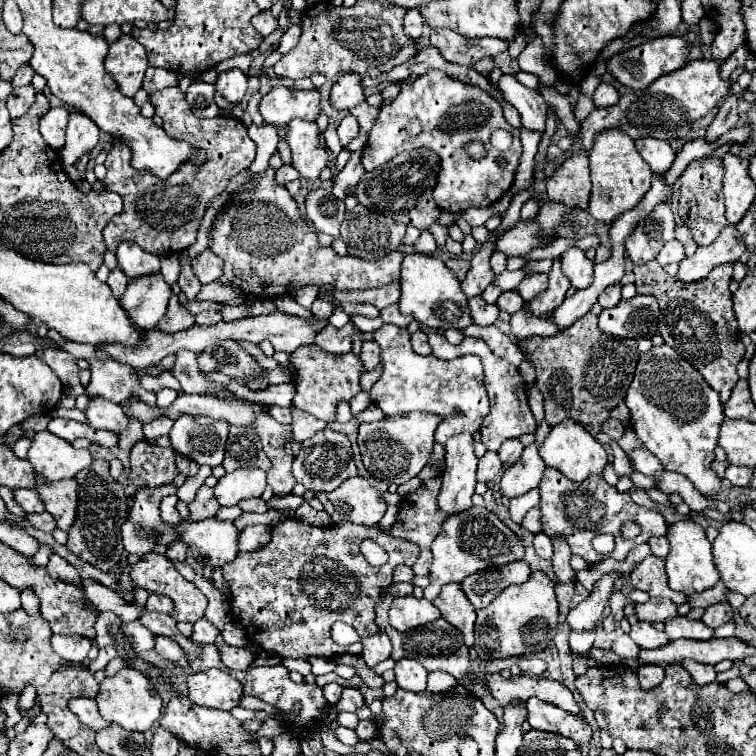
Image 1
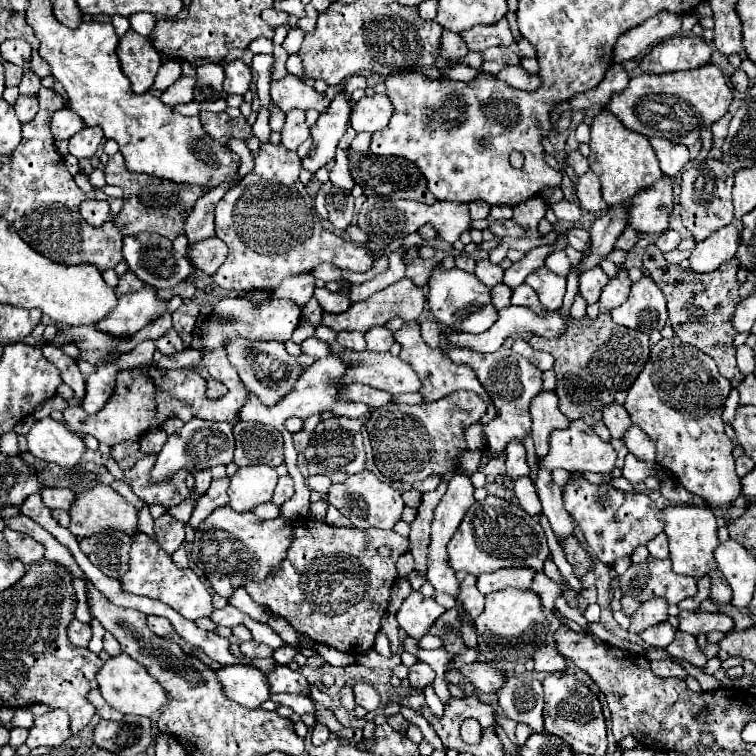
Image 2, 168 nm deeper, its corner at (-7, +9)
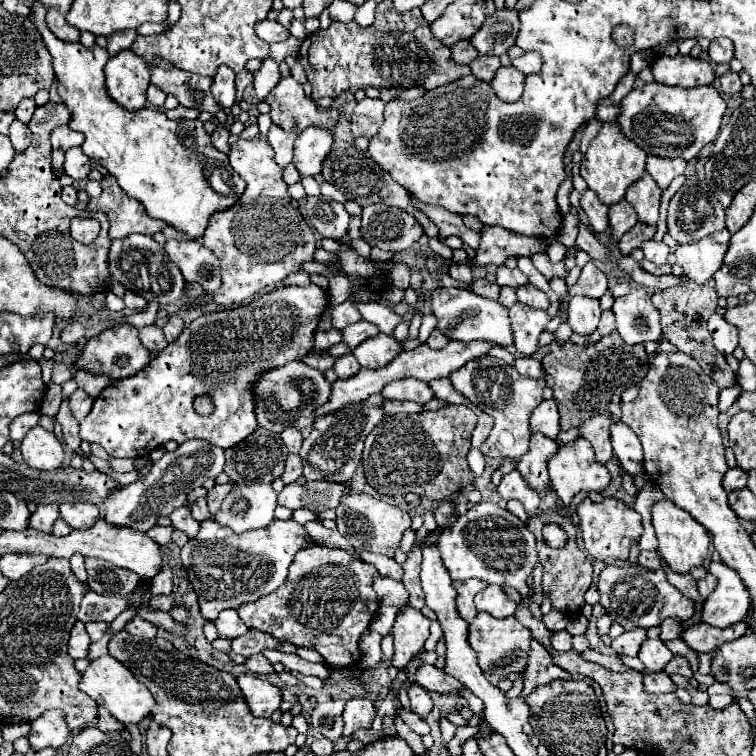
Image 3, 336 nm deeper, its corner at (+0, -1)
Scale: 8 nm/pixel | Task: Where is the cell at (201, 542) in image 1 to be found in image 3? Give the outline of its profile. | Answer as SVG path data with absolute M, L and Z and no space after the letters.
M205 521L201 523L197 539L191 539L181 549L181 563L199 599L199 611L205 621L215 621L223 609L237 609L249 601L257 601L273 593L285 583L289 563L301 547L309 547L315 541L309 537L303 525L295 521L273 521L269 527L235 535L229 527Z

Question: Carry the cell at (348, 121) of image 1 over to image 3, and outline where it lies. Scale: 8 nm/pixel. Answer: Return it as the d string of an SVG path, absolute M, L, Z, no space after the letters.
M365 97L363 101L359 101L351 115L353 135L355 137L361 137L361 135L373 137L383 123L383 107L385 107L385 103L381 99Z

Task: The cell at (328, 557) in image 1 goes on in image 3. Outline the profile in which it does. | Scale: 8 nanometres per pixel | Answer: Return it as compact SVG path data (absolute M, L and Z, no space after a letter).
M311 545L311 547L307 547L307 549L301 549L301 551L295 555L295 561L293 561L291 567L289 567L287 581L285 581L277 591L273 591L271 595L261 597L261 599L257 599L255 603L241 605L241 607L239 607L239 617L241 617L243 623L247 623L251 629L257 629L257 631L269 633L271 637L273 637L273 635L283 635L285 639L281 639L281 641L287 641L287 639L289 639L289 643L293 643L293 645L297 645L297 647L315 649L315 651L325 659L325 663L327 663L329 667L333 667L333 669L347 669L347 667L353 667L353 665L359 661L359 637L361 637L361 633L369 627L369 623L371 623L375 611L379 609L377 595L375 595L375 591L373 591L373 587L371 587L371 585L373 585L373 579L375 579L377 575L379 575L379 573L377 573L375 565L371 565L371 563L363 563L363 561L355 559L351 553L347 553L347 551L343 551L343 549L333 549L333 547L323 547L323 545Z

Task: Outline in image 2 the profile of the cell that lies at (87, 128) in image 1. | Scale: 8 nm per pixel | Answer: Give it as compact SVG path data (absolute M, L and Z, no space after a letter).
M84 127L80 133L76 133L76 135L70 137L68 151L70 151L70 155L74 155L78 159L80 157L90 159L96 153L96 149L102 143L102 139L104 139L104 133L100 133L100 129Z

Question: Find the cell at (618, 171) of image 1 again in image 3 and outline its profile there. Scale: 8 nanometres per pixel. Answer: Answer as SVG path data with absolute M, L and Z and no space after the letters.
M591 119L583 131L581 153L583 153L581 177L587 181L589 189L597 193L599 201L605 205L621 201L629 185L635 183L645 173L647 153L621 133L619 123L605 123L599 119Z

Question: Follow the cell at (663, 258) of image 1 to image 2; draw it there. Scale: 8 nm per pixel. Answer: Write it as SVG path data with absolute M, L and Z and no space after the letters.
M668 229L666 233L662 233L662 235L656 239L656 247L658 247L662 253L668 253L668 251L676 249L676 247L680 245L680 241L682 241L680 233L674 231L674 229Z

